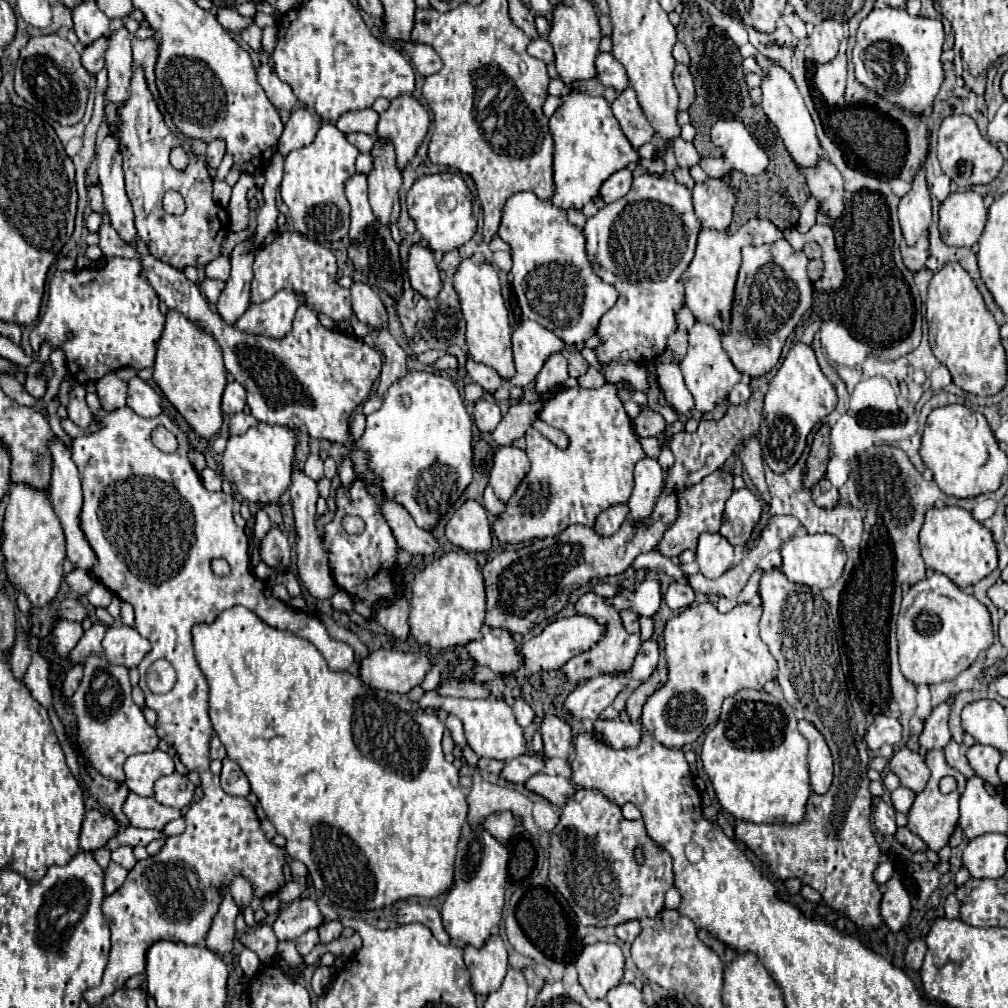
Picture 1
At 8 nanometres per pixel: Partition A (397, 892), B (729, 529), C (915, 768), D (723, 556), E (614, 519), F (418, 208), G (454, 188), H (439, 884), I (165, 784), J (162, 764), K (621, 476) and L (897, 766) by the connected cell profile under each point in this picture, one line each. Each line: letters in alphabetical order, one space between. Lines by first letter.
A H
B
C L
D
E
F G
I
J
K

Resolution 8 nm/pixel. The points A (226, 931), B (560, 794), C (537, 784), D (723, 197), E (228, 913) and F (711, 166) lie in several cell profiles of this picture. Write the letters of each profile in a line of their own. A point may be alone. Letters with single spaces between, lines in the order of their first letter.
A E
B C
D
F

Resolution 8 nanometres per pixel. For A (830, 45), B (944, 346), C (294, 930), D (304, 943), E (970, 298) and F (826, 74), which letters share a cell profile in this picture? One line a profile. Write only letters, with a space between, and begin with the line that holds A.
A
B E
C
D
F

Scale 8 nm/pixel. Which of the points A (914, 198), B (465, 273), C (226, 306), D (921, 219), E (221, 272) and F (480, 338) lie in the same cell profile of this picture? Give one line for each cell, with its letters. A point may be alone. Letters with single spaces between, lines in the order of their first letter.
A D
B F
C
E

